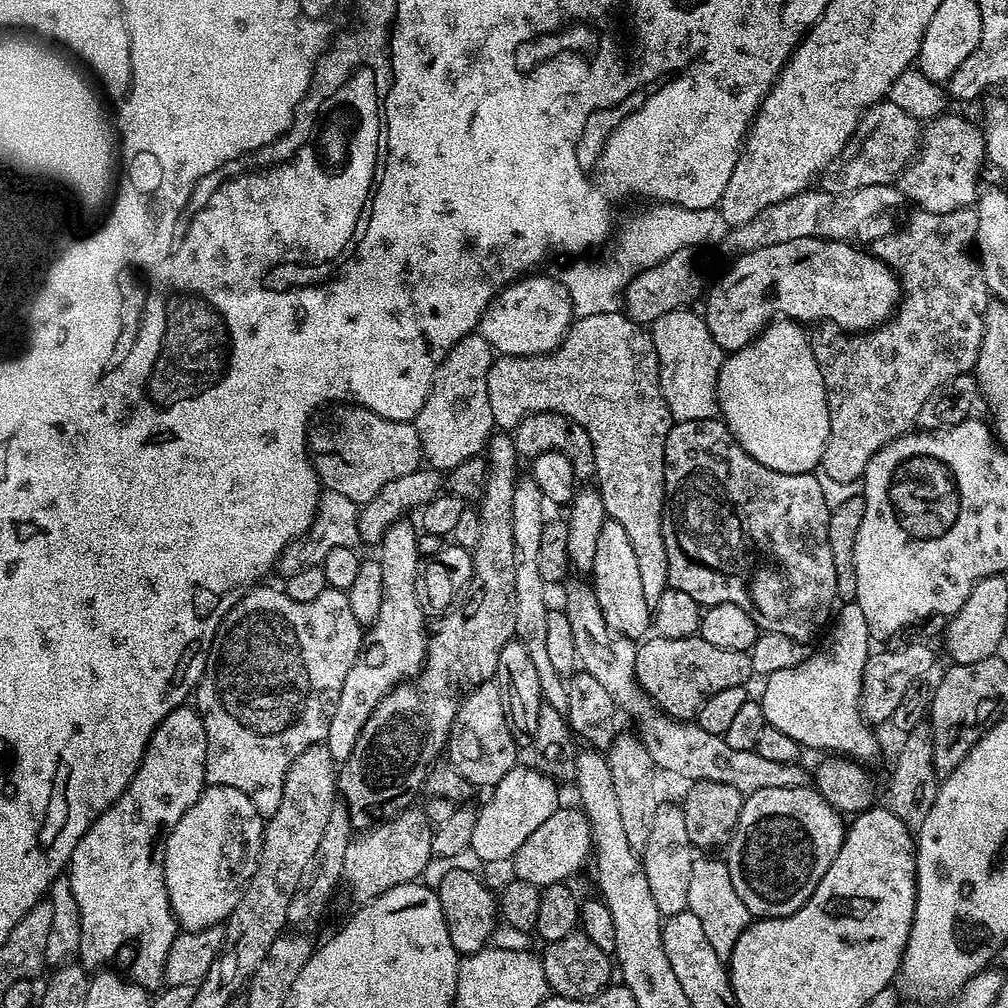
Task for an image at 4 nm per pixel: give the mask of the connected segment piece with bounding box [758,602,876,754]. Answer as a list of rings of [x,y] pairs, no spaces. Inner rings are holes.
[[[841,603],[827,632],[828,637],[813,656],[805,655],[800,663],[786,670],[774,670],[763,681],[764,693],[759,693],[758,699],[764,723],[782,730],[782,734],[794,738],[805,749],[825,748],[823,751],[828,754],[848,754],[851,748],[872,748],[876,744],[872,733],[875,731],[862,711],[864,667],[870,655],[862,606]]]

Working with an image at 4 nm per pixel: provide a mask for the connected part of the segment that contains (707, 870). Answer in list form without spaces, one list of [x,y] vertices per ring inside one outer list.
[[[695,857],[691,864],[689,893],[687,895],[688,911],[697,915],[698,922],[705,931],[710,946],[718,954],[720,960],[727,961],[732,955],[734,943],[751,923],[752,915],[746,910],[742,898],[730,881],[730,872],[725,861]]]

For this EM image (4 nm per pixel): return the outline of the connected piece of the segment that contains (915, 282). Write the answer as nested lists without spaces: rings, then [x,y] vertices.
[[[959,208],[946,214],[921,211],[904,225],[888,233],[879,245],[878,255],[897,276],[902,285],[902,303],[891,320],[866,332],[849,334],[824,326],[814,336],[812,349],[826,386],[830,438],[820,459],[820,467],[837,482],[859,480],[864,467],[890,441],[913,431],[918,412],[926,400],[937,395],[943,386],[951,385],[956,376],[971,373],[982,346],[984,315],[990,293],[986,278],[974,251],[976,213],[972,208]]]

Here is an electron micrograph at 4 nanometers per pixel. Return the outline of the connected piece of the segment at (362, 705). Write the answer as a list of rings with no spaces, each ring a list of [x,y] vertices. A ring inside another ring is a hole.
[[[401,518],[391,524],[378,545],[378,559],[382,566],[382,607],[378,618],[367,629],[366,643],[361,647],[360,657],[354,662],[346,682],[342,682],[342,694],[338,694],[338,706],[334,706],[334,718],[330,718],[327,746],[332,759],[343,762],[350,758],[354,742],[366,718],[374,714],[378,702],[397,684],[411,681],[420,675],[424,666],[424,655],[428,652],[426,617],[418,606],[418,574],[422,557],[416,545],[417,529]]]

